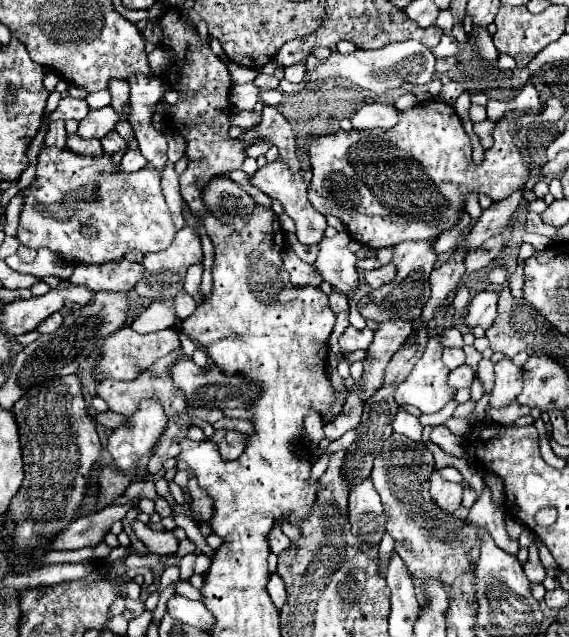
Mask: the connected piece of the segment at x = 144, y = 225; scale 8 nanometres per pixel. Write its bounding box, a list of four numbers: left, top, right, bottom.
[18,145,176,263]

